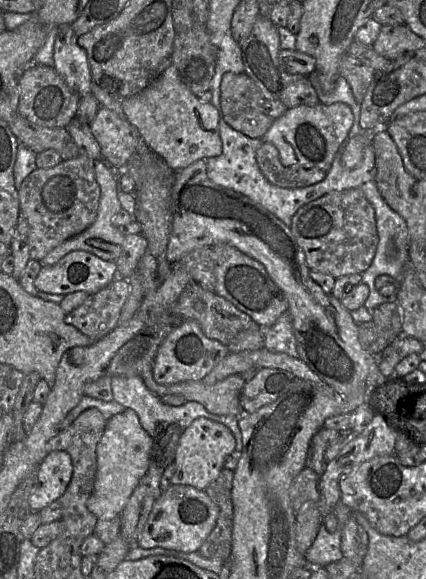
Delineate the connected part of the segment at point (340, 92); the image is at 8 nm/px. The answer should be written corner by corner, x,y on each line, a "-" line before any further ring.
314,71
309,75
309,79
316,90
317,96
319,98
320,103
324,105
331,105
337,102
342,102
351,108
354,115
354,122
352,128
348,134
348,138
352,138
360,133
363,130
360,128
359,120
360,120
360,104
354,98
351,87
344,77
339,76
336,80
335,87
331,93
324,93
319,87
317,83
316,72

